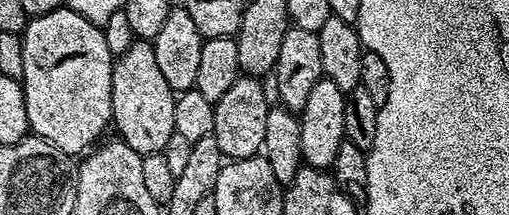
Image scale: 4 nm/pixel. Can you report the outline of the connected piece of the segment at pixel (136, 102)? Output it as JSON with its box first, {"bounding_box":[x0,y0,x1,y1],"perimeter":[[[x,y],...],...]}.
{"bounding_box":[111,40,175,155],"perimeter":[[[134,40],[131,48],[127,48],[127,52],[121,54],[113,64],[113,87],[111,88],[111,104],[113,105],[113,121],[112,125],[117,126],[120,141],[126,142],[128,146],[139,155],[159,154],[162,153],[167,144],[167,140],[171,140],[173,135],[173,125],[175,124],[175,91],[167,84],[167,79],[163,76],[162,70],[159,69],[159,63],[155,61],[155,48],[152,41],[149,40]]]}

